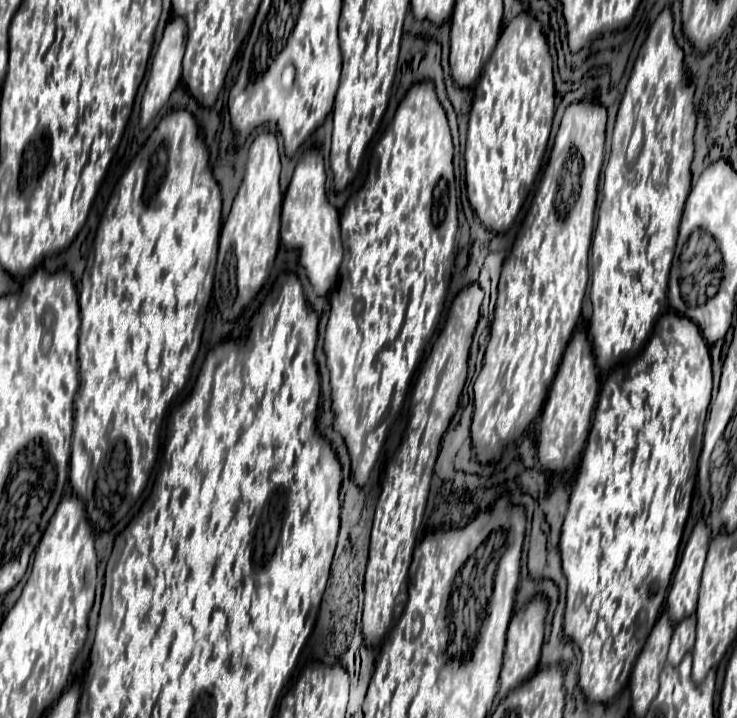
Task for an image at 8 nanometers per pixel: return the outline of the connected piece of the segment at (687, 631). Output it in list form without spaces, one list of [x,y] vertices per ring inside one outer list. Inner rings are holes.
[[[688,616],[674,626],[672,644],[668,650],[668,662],[672,666],[676,666],[682,660],[682,656],[694,646],[694,636],[696,636],[694,630],[696,630],[696,618],[694,616]]]

